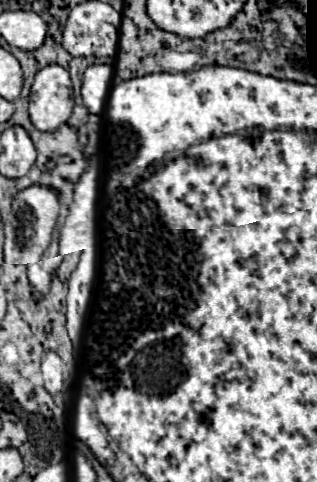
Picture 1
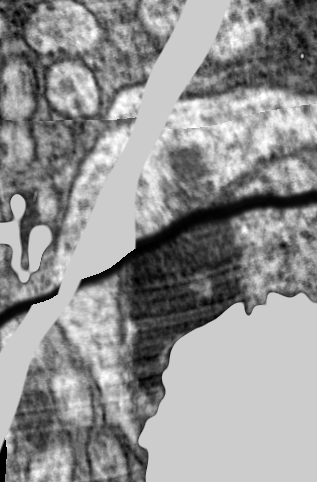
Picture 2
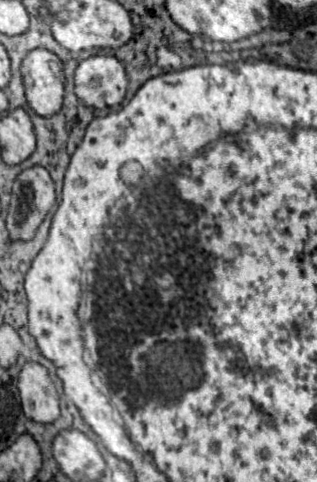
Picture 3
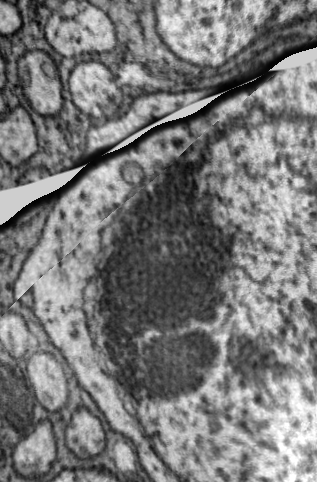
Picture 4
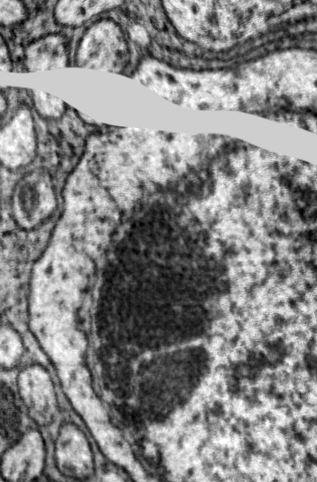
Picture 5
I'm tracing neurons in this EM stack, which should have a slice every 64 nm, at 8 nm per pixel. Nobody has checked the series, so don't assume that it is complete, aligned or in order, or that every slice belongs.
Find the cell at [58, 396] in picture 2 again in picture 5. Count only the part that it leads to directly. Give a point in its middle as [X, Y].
[37, 389]

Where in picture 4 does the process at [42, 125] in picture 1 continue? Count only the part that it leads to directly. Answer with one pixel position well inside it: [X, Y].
[39, 75]

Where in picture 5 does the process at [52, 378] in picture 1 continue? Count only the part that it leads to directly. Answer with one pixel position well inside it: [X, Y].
[7, 347]

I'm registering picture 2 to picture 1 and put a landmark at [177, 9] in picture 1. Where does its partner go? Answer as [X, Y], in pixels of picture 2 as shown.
[169, 12]

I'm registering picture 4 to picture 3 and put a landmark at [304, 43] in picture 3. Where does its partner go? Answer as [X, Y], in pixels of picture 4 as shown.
[293, 34]

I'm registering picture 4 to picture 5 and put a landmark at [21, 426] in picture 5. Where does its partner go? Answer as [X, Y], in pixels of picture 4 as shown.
[31, 407]

